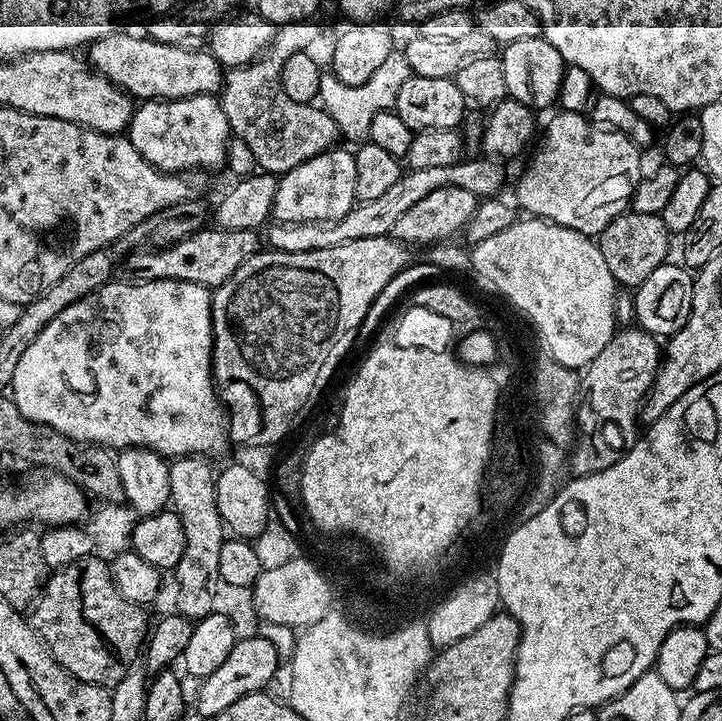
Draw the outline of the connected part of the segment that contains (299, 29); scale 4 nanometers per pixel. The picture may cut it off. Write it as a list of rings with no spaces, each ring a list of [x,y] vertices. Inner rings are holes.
[[[316,22],[281,24],[276,29],[276,40],[268,45],[267,52],[252,64],[227,69],[224,87],[218,93],[222,110],[231,135],[246,142],[256,159],[257,169],[268,174],[283,174],[302,166],[310,158],[328,151],[337,143],[340,130],[334,118],[315,103],[293,102],[282,90],[282,62],[295,52],[309,51],[320,36]]]

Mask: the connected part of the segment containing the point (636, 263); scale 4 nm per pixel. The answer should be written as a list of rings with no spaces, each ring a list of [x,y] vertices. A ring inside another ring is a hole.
[[[627,210],[612,222],[598,235],[598,243],[602,259],[605,260],[610,274],[616,279],[617,285],[625,289],[634,290],[650,273],[658,270],[668,259],[668,247],[673,237],[668,231],[666,222],[662,217],[654,214],[638,214]]]

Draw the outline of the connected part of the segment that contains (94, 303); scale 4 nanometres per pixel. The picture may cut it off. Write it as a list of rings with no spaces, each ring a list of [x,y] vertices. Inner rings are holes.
[[[155,280],[154,282],[109,282],[66,307],[46,325],[34,342],[30,342],[14,369],[10,398],[22,410],[30,422],[50,426],[66,438],[87,440],[90,444],[101,444],[104,448],[123,450],[126,448],[148,448],[165,458],[200,456],[206,452],[220,452],[229,447],[230,437],[226,427],[226,409],[221,401],[216,381],[212,379],[212,292],[194,282],[177,280]]]

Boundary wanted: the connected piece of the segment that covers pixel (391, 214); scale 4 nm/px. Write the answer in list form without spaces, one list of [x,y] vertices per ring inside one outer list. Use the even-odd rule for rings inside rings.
[[[488,158],[463,159],[454,166],[433,166],[426,170],[417,168],[405,171],[389,186],[379,198],[370,198],[356,203],[346,214],[337,220],[323,220],[322,222],[304,222],[302,224],[282,224],[272,222],[266,228],[266,244],[269,249],[290,254],[302,254],[310,250],[326,250],[330,246],[342,246],[346,242],[354,242],[358,238],[378,238],[387,236],[394,230],[394,225],[406,210],[422,202],[426,194],[434,194],[434,190],[442,188],[458,188],[468,190],[478,198],[488,198],[495,192],[504,180],[503,174]]]

